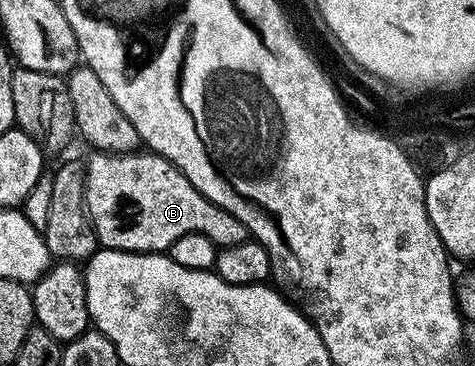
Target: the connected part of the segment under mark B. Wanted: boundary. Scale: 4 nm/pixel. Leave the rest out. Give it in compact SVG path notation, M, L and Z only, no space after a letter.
M91 152L82 167L83 206L102 249L158 254L170 251L181 236L190 234L209 236L216 248L248 241L245 224L233 212L225 212L213 200L201 196L173 163L160 154L139 153Z

